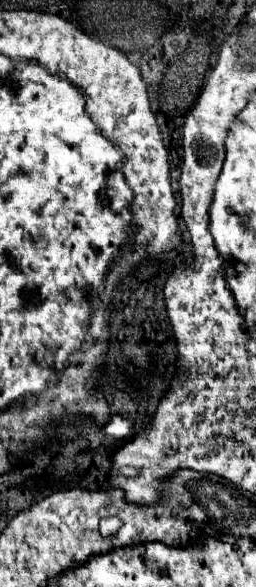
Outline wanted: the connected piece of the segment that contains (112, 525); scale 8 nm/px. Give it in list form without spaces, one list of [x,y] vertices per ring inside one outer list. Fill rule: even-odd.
[[[108,517],[101,519],[99,530],[103,537],[108,537],[119,530],[122,526],[122,521],[118,517]]]

